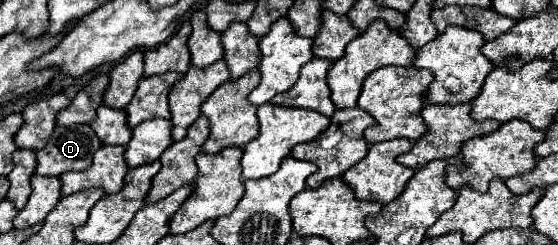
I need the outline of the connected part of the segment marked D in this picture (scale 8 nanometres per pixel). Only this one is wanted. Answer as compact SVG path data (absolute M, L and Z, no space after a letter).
M91 125L57 127L49 145L37 151L37 175L61 175L65 171L83 171L91 165L93 153L101 147Z

